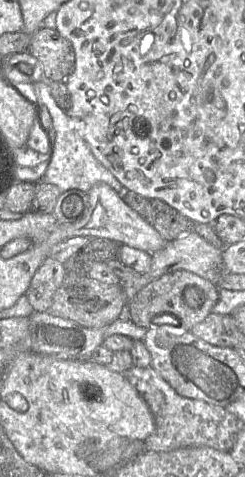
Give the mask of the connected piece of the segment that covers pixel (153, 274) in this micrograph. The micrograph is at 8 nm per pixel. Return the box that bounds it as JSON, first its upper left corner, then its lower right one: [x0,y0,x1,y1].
[120,231,229,302]

